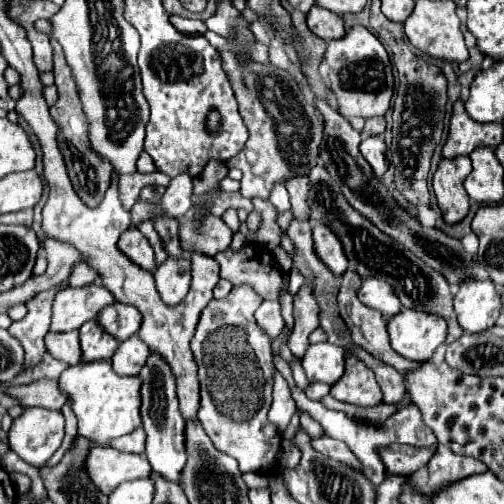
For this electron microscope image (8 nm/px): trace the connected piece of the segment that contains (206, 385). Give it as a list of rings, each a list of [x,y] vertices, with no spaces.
[[[234,286],[226,298],[208,302],[192,340],[202,396],[200,424],[216,450],[238,460],[240,472],[268,472],[276,464],[276,452],[282,442],[278,428],[268,420],[276,368],[272,364],[270,338],[254,320],[258,304],[262,304],[262,296],[252,286]]]

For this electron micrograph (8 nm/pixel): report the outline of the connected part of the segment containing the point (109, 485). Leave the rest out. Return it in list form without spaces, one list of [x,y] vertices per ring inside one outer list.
[[[94,446],[88,454],[86,468],[92,482],[104,494],[110,494],[122,482],[152,476],[152,466],[144,454],[126,454],[110,446]]]

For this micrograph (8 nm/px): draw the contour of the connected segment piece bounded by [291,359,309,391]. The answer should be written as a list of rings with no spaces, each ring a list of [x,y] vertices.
[[[295,359],[291,364],[293,378],[297,386],[303,391],[308,387],[309,381],[305,375],[304,370],[302,369],[301,362],[299,359]]]

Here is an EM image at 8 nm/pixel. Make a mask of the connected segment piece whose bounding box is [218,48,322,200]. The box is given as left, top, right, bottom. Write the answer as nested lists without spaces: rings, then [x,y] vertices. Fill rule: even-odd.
[[[224,48],[218,52],[222,68],[230,78],[238,112],[250,132],[244,150],[230,160],[232,168],[242,170],[240,194],[244,198],[266,200],[276,182],[288,180],[288,176],[308,174],[310,166],[316,164],[318,144],[322,140],[322,124],[316,118],[312,100],[306,100],[298,82],[282,68],[272,64],[258,64],[248,60],[240,64],[238,56]]]

